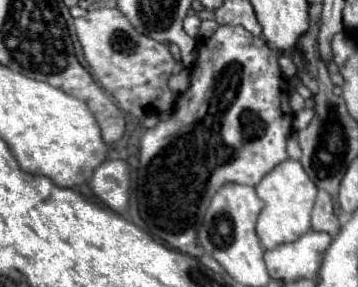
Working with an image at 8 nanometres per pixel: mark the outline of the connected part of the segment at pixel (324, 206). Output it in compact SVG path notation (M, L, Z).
M319 190L317 202L311 214L311 228L317 232L329 232L335 236L339 232L339 218L333 214L331 196L325 190Z

